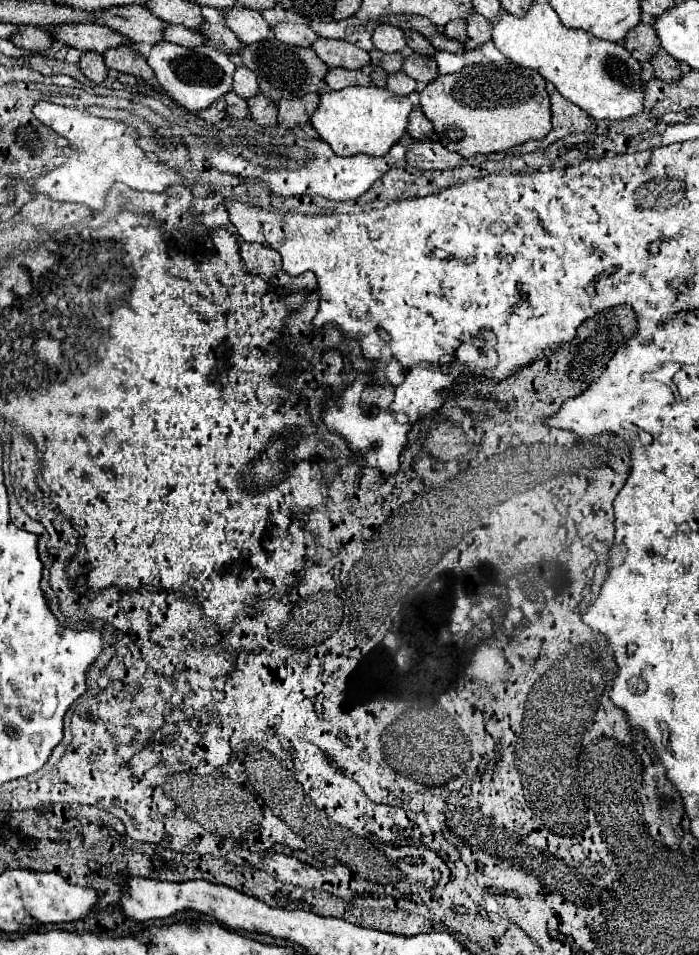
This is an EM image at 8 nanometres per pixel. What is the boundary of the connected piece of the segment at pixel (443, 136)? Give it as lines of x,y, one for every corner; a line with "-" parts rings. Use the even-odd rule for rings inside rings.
488,63
488,65
470,65
452,75
438,75
436,81
424,87
420,93
420,105
424,115
432,121
438,141
448,149
456,151
462,157
474,157
478,153
490,155
508,151
516,145
522,145
532,139
542,139
552,129
550,123
550,97
546,93
546,81
536,71
522,69
514,63

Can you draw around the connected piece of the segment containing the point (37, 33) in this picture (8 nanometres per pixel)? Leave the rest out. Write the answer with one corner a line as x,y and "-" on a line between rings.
18,25
18,31
12,35
10,39
16,47
28,49
28,51
36,51
36,53
44,53
52,47
54,37
42,29
42,27
34,27
34,25

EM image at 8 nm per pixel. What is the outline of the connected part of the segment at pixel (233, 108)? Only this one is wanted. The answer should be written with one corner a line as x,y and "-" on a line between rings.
234,91
226,93
226,103
228,103
226,113
228,113
232,119
240,119
240,121
242,121
242,119
248,117
248,105
246,105
246,101
244,101
242,97
236,97

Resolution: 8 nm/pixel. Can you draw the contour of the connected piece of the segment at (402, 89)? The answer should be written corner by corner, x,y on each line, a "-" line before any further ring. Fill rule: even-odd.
398,71
394,75
388,75
388,85
386,87
396,95
410,95
412,91
416,91
416,81
410,79
404,71

